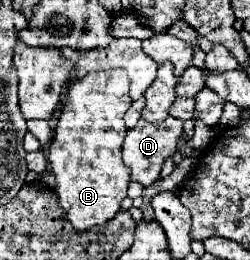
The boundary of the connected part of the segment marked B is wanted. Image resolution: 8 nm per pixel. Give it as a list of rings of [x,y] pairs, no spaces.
[[[110,69],[72,79],[66,91],[66,101],[46,159],[56,177],[54,189],[66,211],[66,219],[70,219],[78,231],[110,221],[120,211],[120,203],[126,197],[130,171],[122,163],[122,141],[126,137],[124,113],[132,105],[128,83],[126,71]]]

